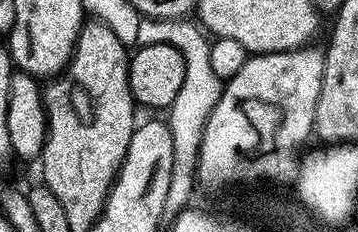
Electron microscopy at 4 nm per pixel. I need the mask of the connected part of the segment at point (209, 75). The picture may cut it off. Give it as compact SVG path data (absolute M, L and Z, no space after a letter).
M142 18L137 31L137 46L152 46L156 43L168 43L176 47L185 57L185 77L177 92L176 99L170 105L166 122L170 127L173 139L173 169L169 183L168 195L165 196L165 207L169 212L178 213L187 208L193 201L194 189L197 190L197 171L199 149L203 143L203 132L206 123L219 101L223 82L216 75L211 65L211 49L209 38L205 32L188 19L174 18Z

